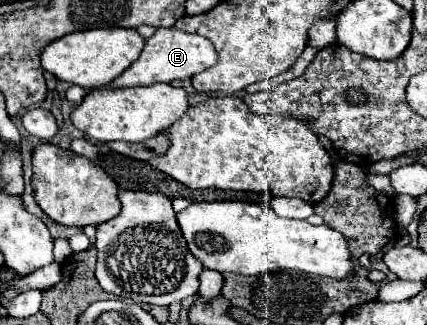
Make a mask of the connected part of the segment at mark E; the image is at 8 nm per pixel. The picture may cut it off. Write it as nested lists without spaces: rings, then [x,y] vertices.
[[[158,28],[154,32],[154,36],[146,40],[146,46],[144,46],[140,58],[130,68],[126,68],[126,72],[120,74],[118,80],[114,80],[108,86],[128,88],[128,86],[148,86],[154,82],[186,80],[186,78],[192,78],[192,76],[200,74],[202,70],[214,66],[216,58],[218,58],[218,52],[216,52],[212,40],[208,40],[206,36],[182,32],[178,28]]]

